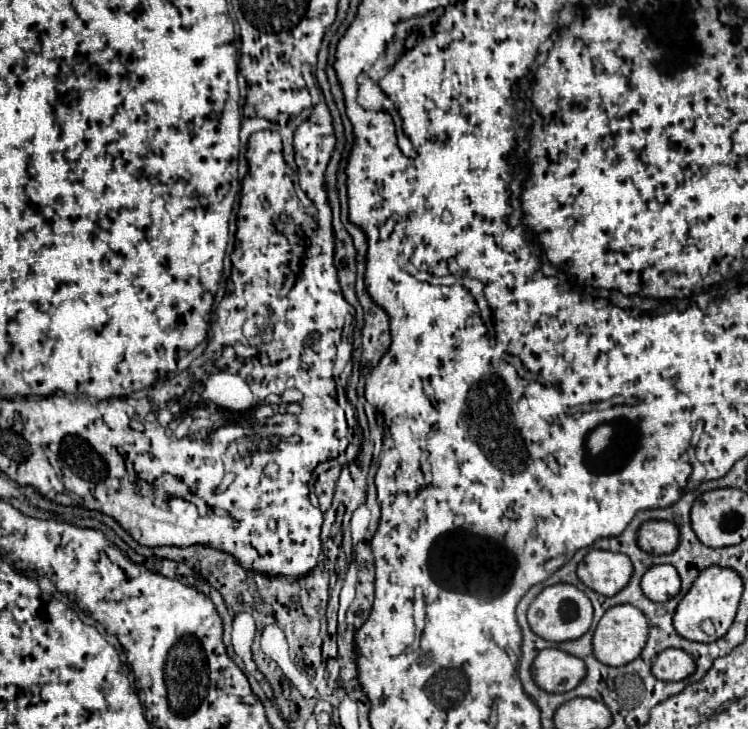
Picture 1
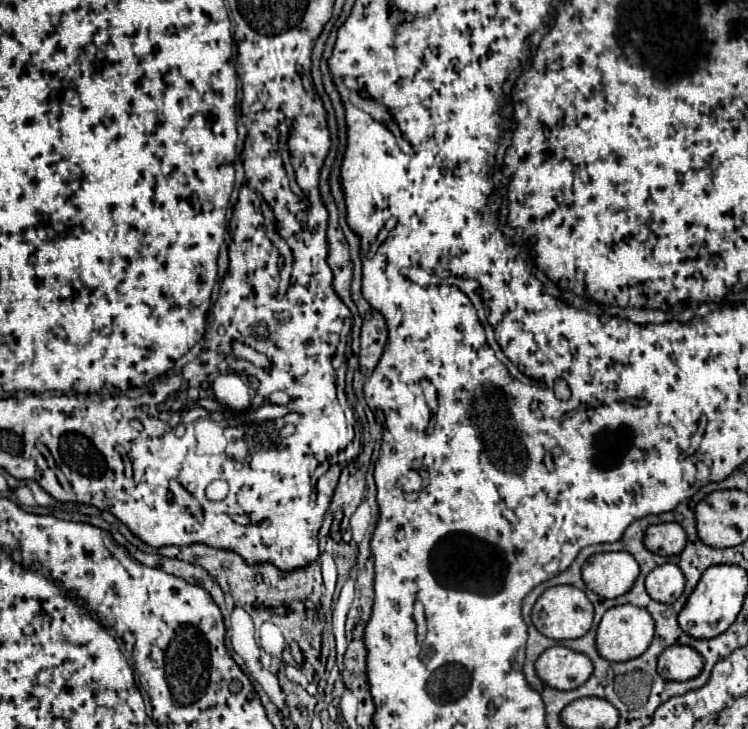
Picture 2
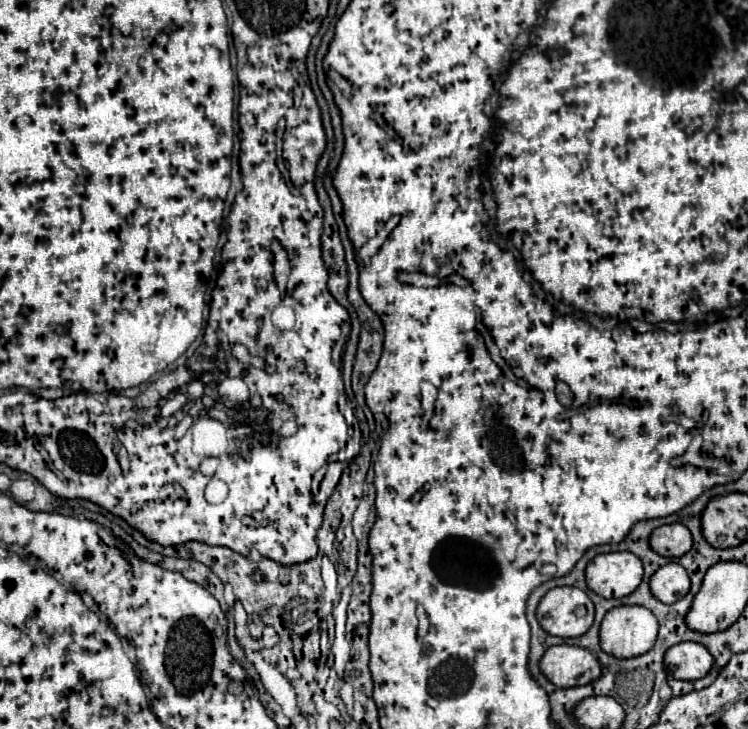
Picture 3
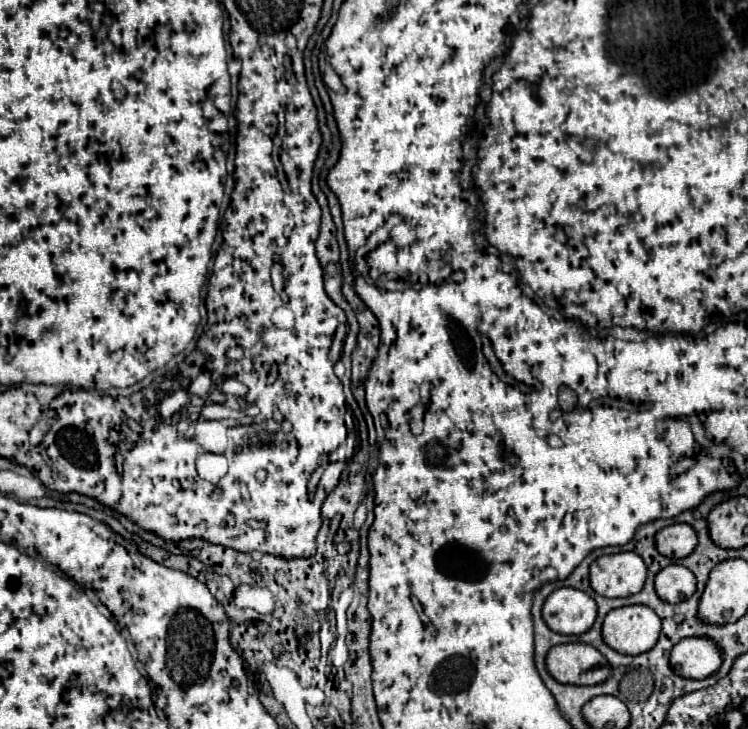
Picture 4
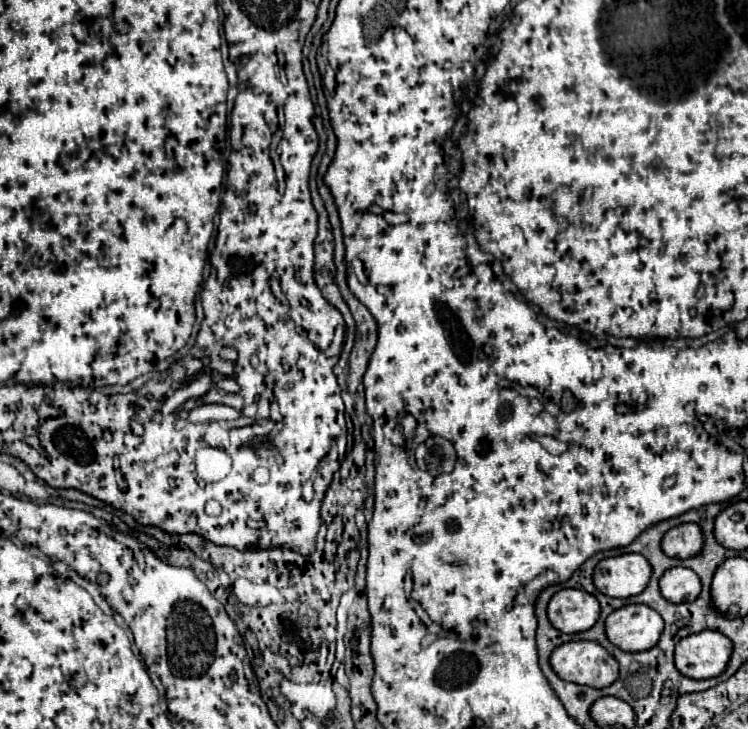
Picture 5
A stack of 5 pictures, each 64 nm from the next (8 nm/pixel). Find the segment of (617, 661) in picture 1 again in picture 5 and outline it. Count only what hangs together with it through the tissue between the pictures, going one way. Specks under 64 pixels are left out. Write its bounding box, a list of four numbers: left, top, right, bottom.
[606,604,662,652]

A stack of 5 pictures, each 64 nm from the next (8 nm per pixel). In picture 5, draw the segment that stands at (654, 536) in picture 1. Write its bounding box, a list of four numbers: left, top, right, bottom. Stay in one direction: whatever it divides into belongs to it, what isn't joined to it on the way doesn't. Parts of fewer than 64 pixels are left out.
[662,524,702,558]

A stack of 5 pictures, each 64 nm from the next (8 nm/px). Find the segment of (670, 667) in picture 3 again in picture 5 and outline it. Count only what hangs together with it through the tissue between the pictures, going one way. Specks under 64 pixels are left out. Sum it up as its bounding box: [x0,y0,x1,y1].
[674,630,732,678]

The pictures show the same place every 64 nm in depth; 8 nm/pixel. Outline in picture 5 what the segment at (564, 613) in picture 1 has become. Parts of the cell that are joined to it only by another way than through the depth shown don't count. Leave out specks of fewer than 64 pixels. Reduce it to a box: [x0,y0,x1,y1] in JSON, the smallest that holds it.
[546,588,600,634]

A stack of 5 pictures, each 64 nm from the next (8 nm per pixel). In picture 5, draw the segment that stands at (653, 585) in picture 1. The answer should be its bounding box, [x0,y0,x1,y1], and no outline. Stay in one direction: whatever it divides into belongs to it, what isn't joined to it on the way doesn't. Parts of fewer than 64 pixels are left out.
[660,566,700,602]

